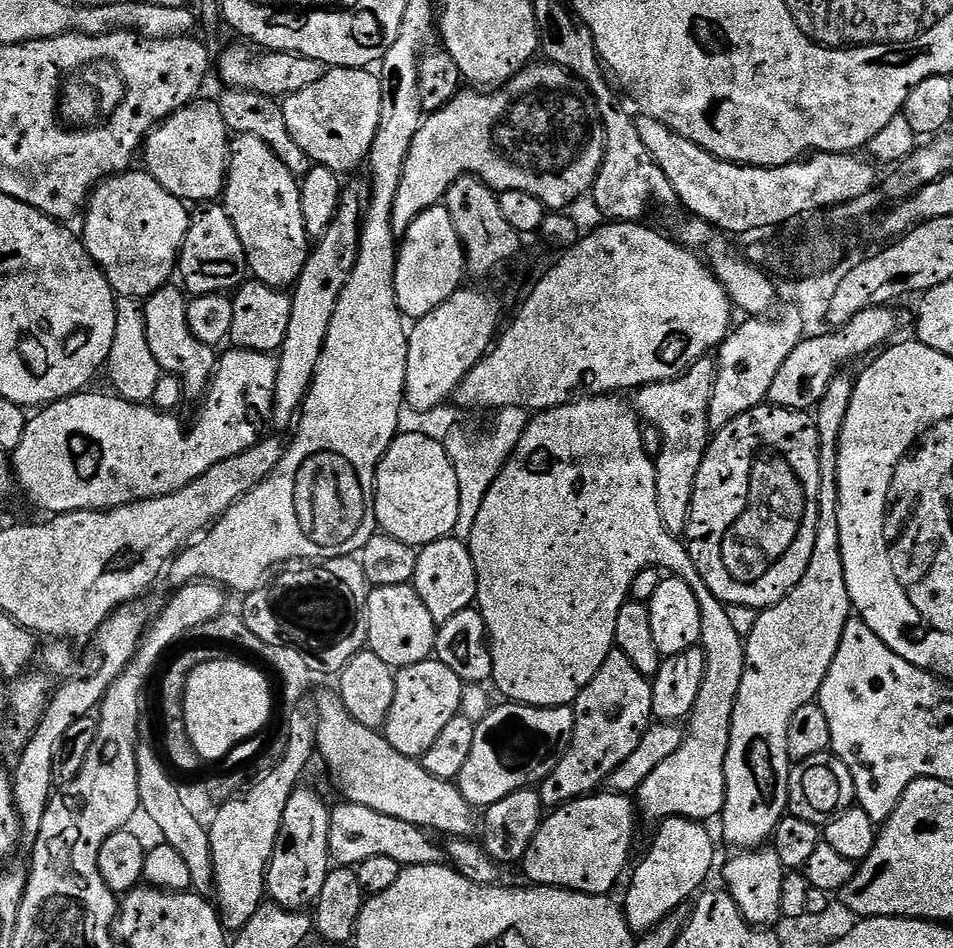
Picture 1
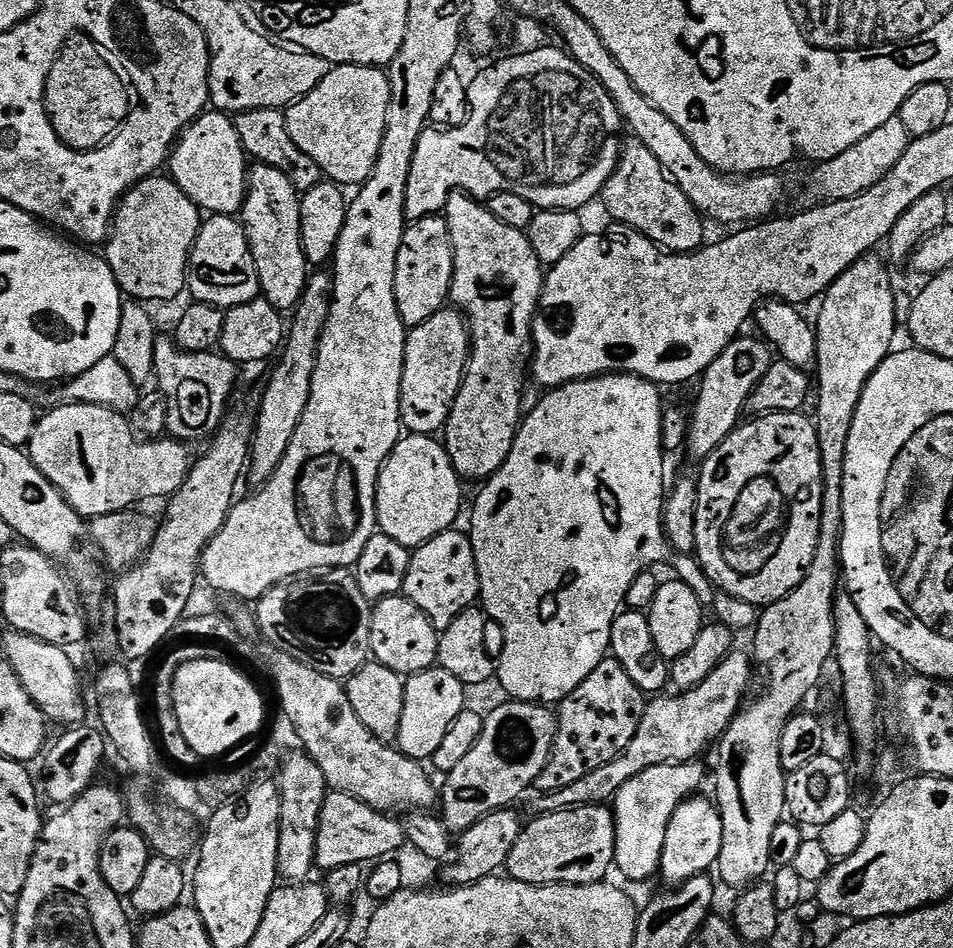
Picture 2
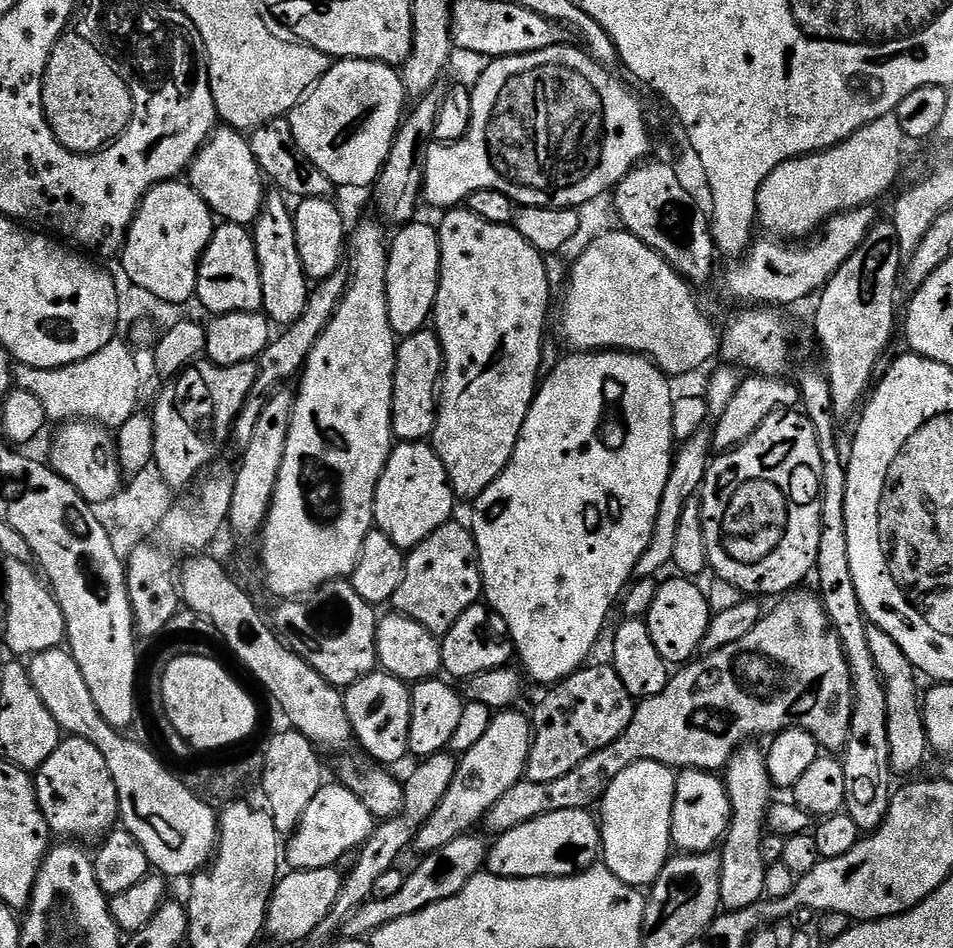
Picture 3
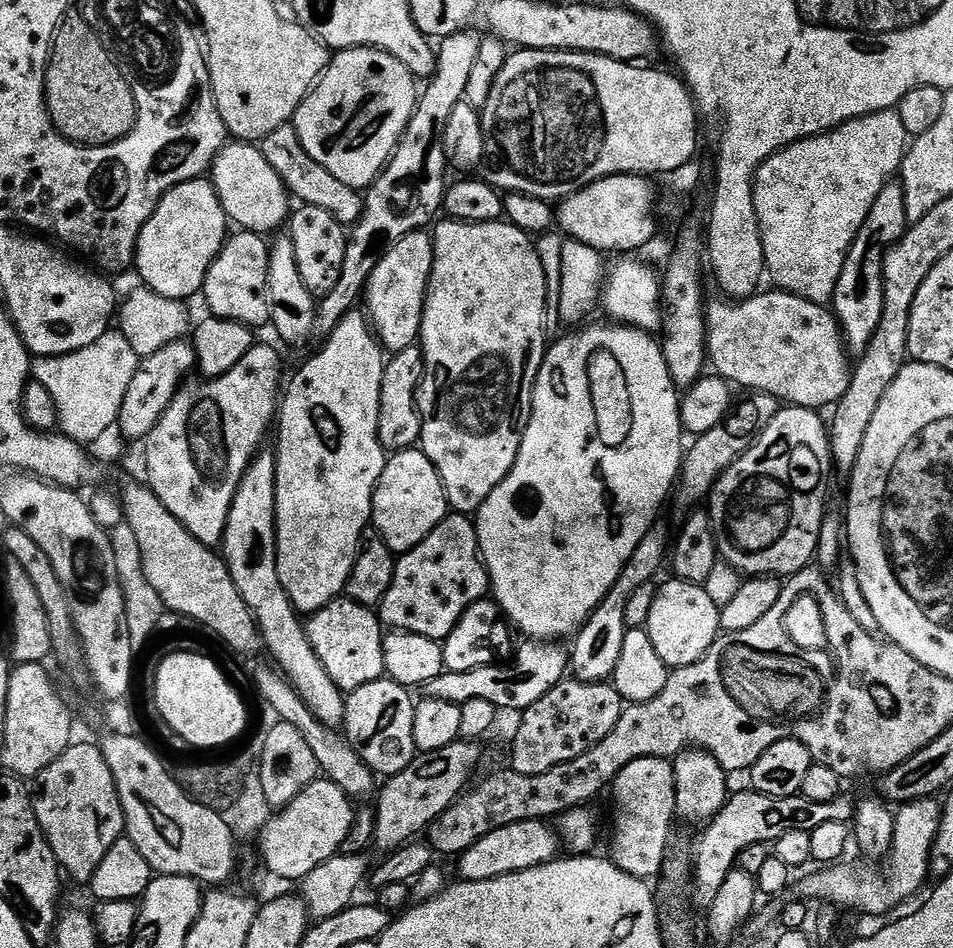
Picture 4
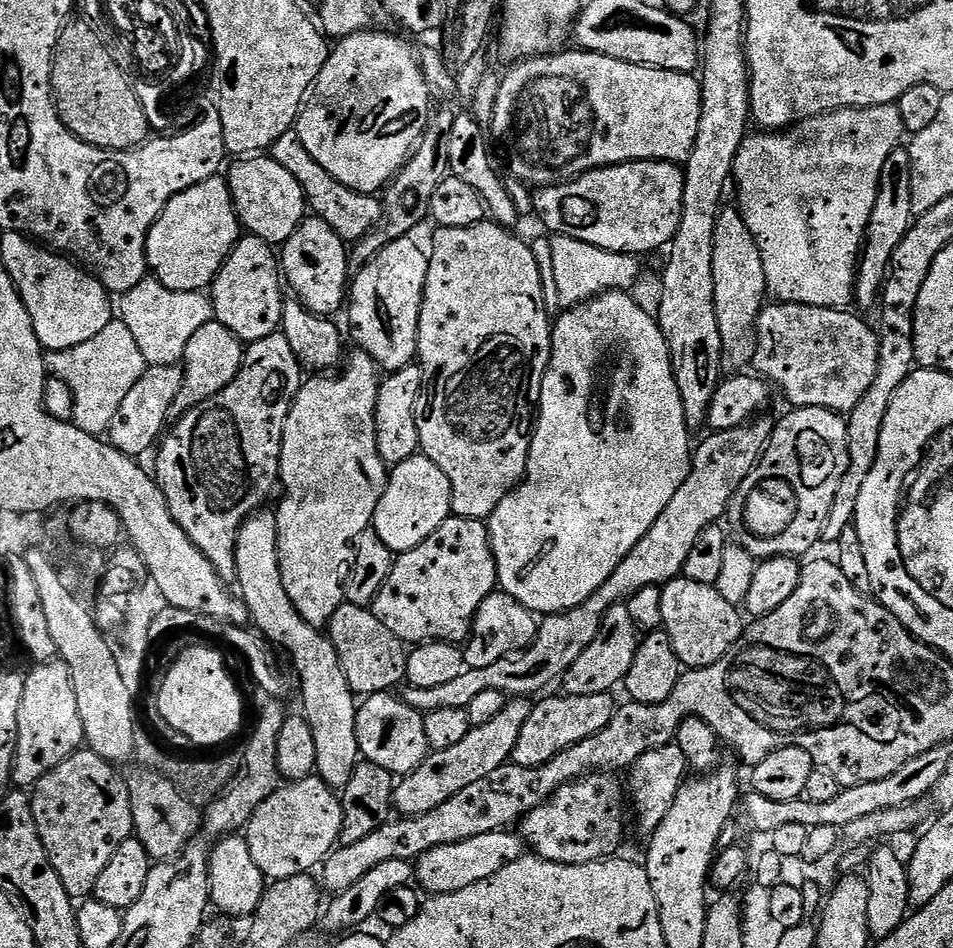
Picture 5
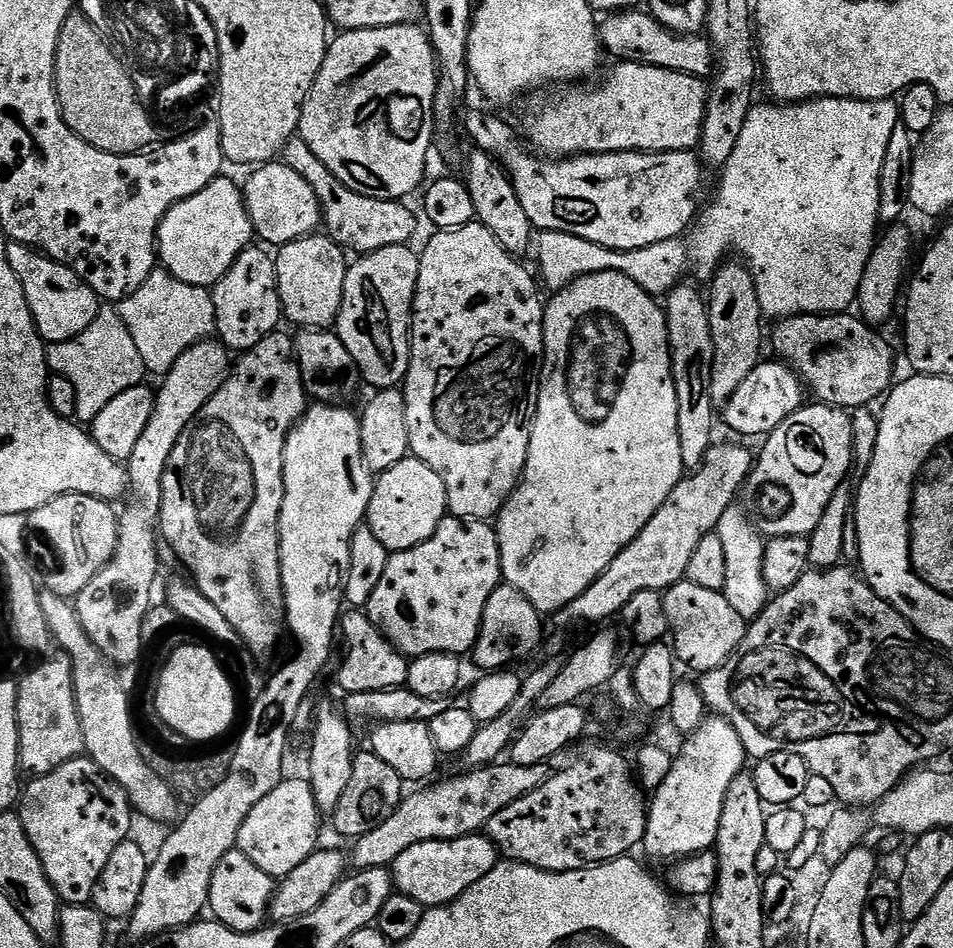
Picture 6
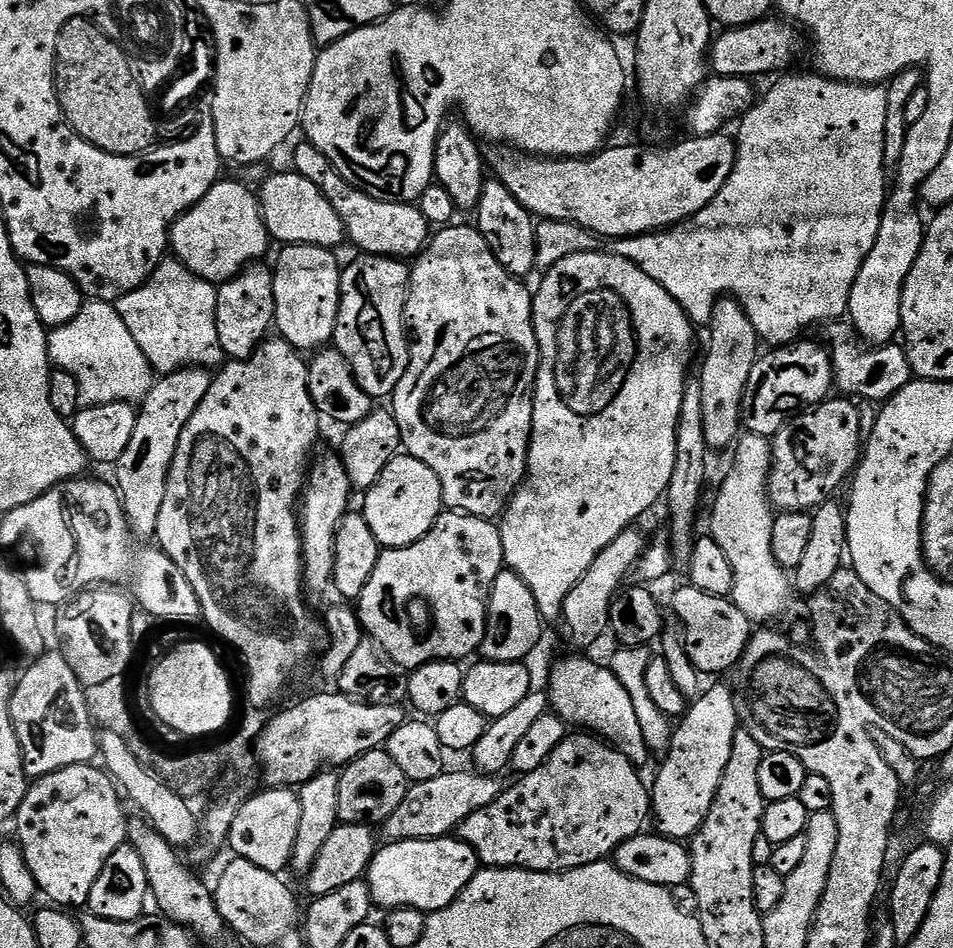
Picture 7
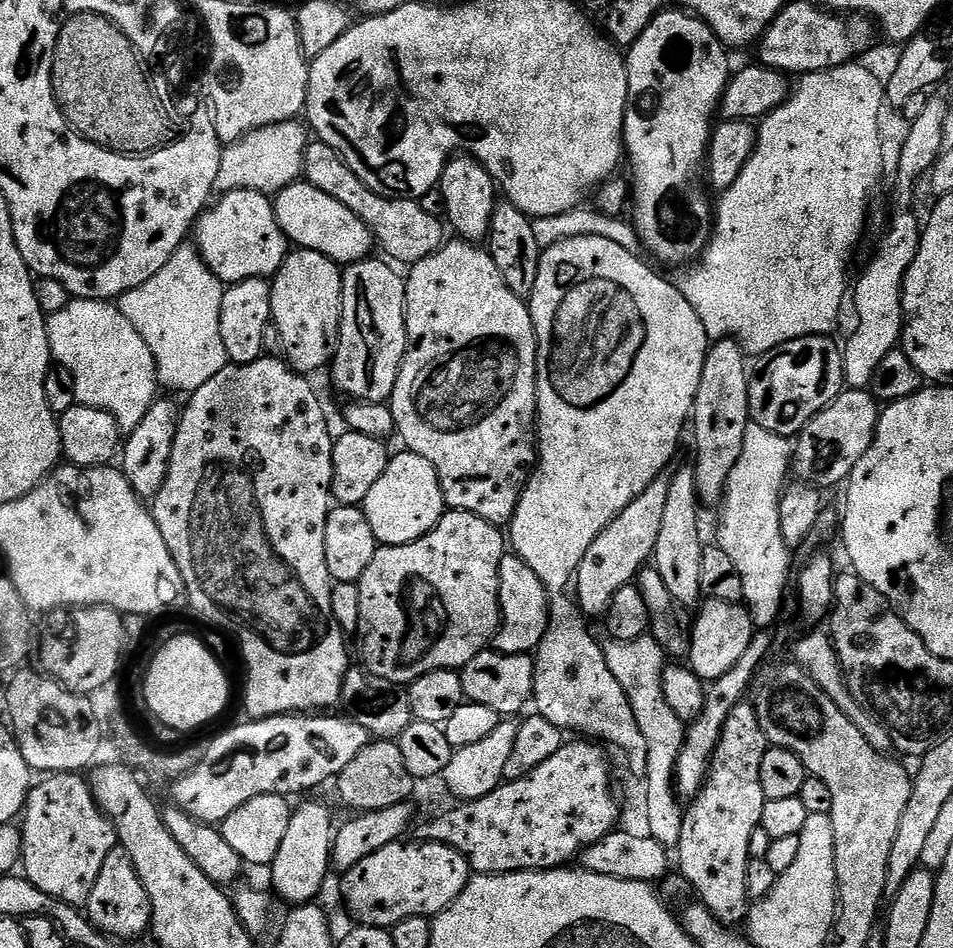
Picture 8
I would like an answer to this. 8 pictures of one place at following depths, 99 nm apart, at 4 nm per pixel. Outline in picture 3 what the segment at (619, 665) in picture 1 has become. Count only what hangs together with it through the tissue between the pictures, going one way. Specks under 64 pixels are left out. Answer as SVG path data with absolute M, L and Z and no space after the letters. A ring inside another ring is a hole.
M589 663L577 672L571 672L559 684L553 684L540 700L540 705L530 712L532 722L532 749L528 755L528 770L526 778L530 782L554 782L554 778L562 778L562 774L570 774L574 766L586 762L590 754L610 746L614 738L618 738L630 726L632 716L636 712L637 701L622 686L622 678L618 678L615 668L611 663Z

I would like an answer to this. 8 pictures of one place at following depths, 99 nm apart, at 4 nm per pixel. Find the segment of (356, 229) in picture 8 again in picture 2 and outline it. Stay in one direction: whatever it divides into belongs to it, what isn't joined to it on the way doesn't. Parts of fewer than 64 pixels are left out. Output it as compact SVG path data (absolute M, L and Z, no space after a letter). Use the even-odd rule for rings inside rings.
M205 110L180 133L171 153L170 178L181 188L196 207L213 216L236 216L243 209L248 194L248 173L250 160L244 151L235 119L229 113L219 110Z

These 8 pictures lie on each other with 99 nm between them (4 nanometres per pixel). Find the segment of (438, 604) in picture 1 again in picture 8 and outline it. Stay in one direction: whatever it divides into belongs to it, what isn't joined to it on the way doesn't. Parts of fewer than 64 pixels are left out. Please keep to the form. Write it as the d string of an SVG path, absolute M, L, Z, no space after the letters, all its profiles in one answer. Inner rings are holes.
M455 510L445 511L444 517L437 522L435 528L422 538L418 538L409 544L394 544L391 546L377 547L374 554L374 562L366 566L366 574L358 582L360 587L361 616L358 631L360 638L360 656L363 667L372 676L382 678L391 684L407 686L413 684L418 678L422 678L431 672L437 672L443 668L459 670L467 666L470 658L474 658L479 652L485 651L492 643L492 637L496 635L496 629L500 626L500 563L506 554L506 536L497 525L486 522L469 512ZM408 572L428 578L438 586L438 590L448 600L450 618L452 624L444 628L442 642L434 650L434 654L416 668L396 668L396 664L386 664L386 652L392 644L400 642L402 634L396 632L400 626L400 614L398 614L398 592L402 588L402 582L408 578Z

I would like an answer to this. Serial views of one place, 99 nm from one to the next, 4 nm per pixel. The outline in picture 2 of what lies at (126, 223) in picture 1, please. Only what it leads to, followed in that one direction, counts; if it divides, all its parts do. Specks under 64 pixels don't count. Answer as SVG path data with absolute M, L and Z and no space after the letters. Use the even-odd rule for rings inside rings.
M153 174L146 180L132 185L124 193L112 221L110 235L106 241L106 259L114 278L120 284L121 293L133 301L172 300L185 291L188 282L188 255L200 233L201 209L171 178L164 174Z

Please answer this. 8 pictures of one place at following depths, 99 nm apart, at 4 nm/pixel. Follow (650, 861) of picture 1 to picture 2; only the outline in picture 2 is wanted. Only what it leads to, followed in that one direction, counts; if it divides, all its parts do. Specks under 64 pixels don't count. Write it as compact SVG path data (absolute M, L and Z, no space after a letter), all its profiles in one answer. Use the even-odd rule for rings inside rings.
M704 794L690 796L680 803L678 810L674 810L674 818L670 818L670 826L666 826L659 879L664 879L665 885L675 886L684 884L695 876L711 873L717 867L721 850L722 818L719 808L709 797L707 800Z

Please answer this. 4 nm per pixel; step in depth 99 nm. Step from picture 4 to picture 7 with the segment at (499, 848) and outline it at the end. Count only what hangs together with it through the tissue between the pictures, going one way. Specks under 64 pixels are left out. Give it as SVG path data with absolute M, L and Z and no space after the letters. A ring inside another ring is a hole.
M452 834L433 840L398 840L385 845L377 851L366 873L372 903L377 909L413 908L425 914L437 912L450 906L482 867L474 850Z

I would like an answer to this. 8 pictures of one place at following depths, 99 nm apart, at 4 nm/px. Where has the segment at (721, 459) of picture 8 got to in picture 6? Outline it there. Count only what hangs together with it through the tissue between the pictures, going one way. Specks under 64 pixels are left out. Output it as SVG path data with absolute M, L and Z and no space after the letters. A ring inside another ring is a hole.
M721 263L711 277L712 296L707 297L708 317L714 338L714 374L710 374L710 394L717 406L723 406L728 399L750 378L750 374L762 363L760 347L766 344L766 328L760 325L762 313L754 278L743 263Z

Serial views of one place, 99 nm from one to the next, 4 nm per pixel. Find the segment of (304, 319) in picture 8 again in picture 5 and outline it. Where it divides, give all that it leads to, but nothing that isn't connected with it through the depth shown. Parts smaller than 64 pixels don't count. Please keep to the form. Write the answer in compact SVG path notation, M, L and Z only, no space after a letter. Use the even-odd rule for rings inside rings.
M315 214L305 218L282 245L278 259L283 283L292 287L291 295L306 306L306 310L332 318L340 307L340 311L345 307L350 292L350 252L345 240L326 226L324 220L319 220Z

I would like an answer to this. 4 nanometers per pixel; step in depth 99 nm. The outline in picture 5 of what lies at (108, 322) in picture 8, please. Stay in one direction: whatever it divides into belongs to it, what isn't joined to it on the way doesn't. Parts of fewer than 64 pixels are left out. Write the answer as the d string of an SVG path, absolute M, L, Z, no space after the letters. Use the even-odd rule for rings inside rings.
M118 318L112 319L106 330L94 334L94 338L82 342L82 346L48 352L46 356L47 371L57 376L72 395L72 420L79 428L86 430L86 434L98 437L107 433L110 422L114 422L114 414L118 414L118 406L122 406L122 398L126 398L134 382L142 378L145 367L142 350L138 350L138 342L134 342L134 334L130 334Z

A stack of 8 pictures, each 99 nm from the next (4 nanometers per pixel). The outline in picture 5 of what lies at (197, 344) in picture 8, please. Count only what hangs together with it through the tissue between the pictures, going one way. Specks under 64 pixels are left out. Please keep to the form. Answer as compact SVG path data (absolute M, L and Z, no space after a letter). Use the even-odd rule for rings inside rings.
M146 278L134 286L134 290L123 293L118 300L118 319L134 334L138 350L142 350L145 365L179 365L186 354L190 338L202 326L214 320L212 297L204 292L183 292L162 286L155 278Z

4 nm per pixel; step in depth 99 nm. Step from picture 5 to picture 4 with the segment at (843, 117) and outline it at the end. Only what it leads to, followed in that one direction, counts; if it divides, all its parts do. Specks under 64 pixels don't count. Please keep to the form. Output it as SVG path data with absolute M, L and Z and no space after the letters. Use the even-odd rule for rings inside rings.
M899 111L875 112L857 120L847 120L822 136L800 140L771 156L756 174L756 217L764 247L767 275L777 289L805 296L815 304L831 305L838 278L848 252L870 214L870 206L882 190L901 171L910 137L902 126Z

